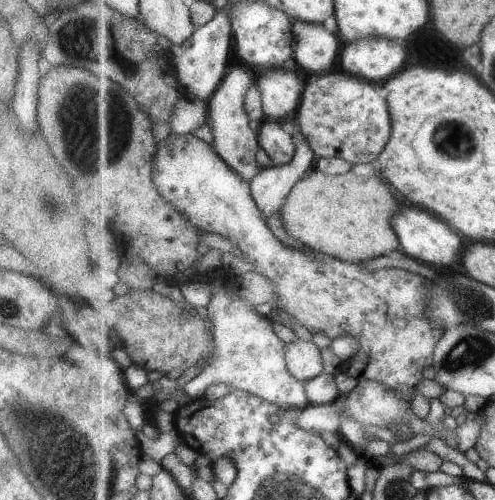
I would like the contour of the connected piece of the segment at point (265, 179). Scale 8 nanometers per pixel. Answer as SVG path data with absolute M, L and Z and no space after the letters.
M296 112L283 123L295 140L294 160L282 167L271 165L262 168L250 182L254 200L267 217L271 212L280 212L295 184L313 168L313 158L316 158L316 155L303 135L297 118Z

